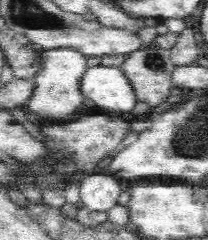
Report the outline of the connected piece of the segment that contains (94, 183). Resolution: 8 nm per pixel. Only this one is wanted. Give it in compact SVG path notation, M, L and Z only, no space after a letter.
M97 172L81 176L81 180L75 182L79 185L83 208L97 212L107 212L118 205L118 199L126 185L116 176L101 175Z

